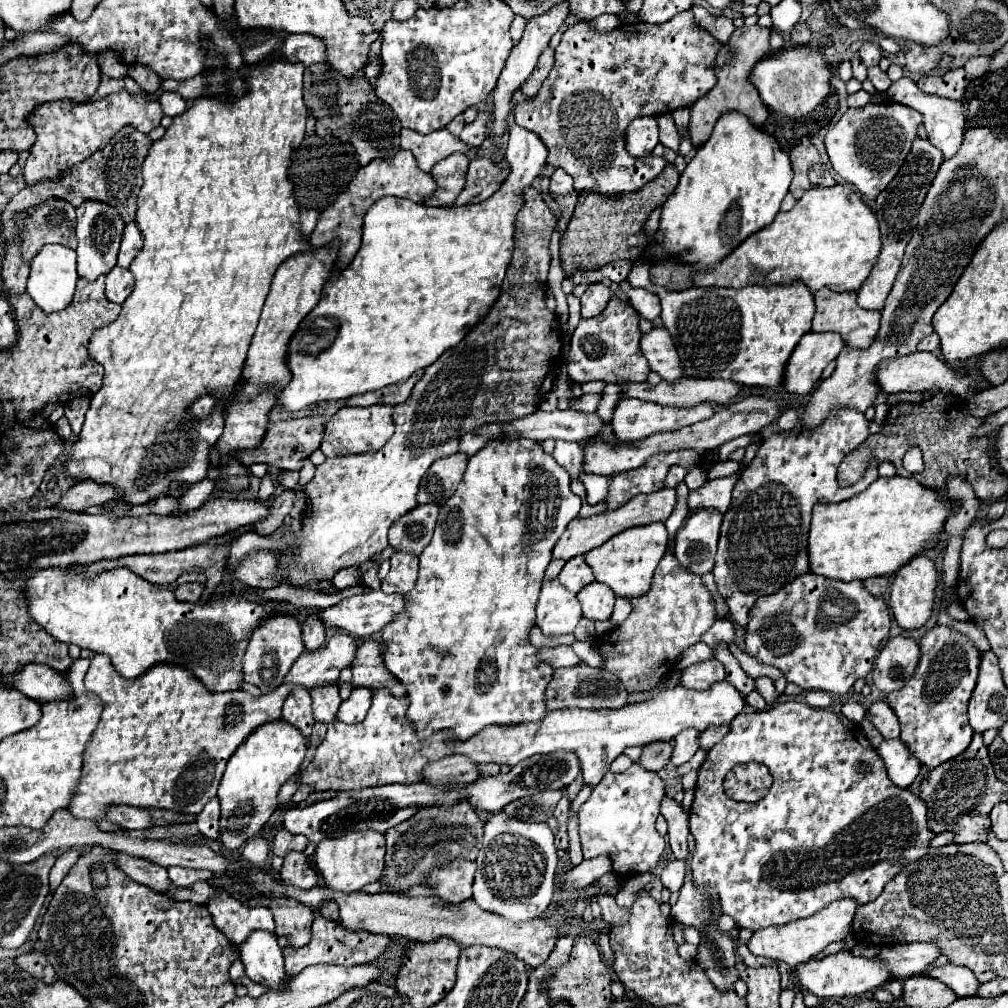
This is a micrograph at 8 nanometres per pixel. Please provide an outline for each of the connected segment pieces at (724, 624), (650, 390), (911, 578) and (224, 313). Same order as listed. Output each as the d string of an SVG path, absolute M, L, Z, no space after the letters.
M720 617L710 629L708 629L708 633L704 635L704 639L702 639L712 651L720 645L720 643L726 643L728 647L734 643L734 625L732 625L732 621L730 619L726 619L726 617Z
M682 379L674 385L660 381L658 385L650 383L630 383L622 389L622 397L636 397L642 401L652 401L664 407L694 407L704 401L728 403L738 395L742 387L730 381L718 379Z
M916 555L910 563L902 565L896 571L896 575L892 579L892 589L890 589L890 607L892 607L894 617L900 627L916 629L928 621L928 617L932 613L932 605L934 605L936 585L938 585L938 573L936 573L934 563L926 555Z
M272 57L272 61L258 61L248 67L246 75L246 93L242 97L232 99L220 99L220 97L200 97L196 99L182 115L172 117L172 125L166 129L164 137L154 141L144 163L142 163L142 177L144 185L138 195L138 211L136 211L136 223L144 237L144 247L136 255L136 259L130 265L130 271L134 275L134 289L128 295L128 299L122 303L122 313L118 319L106 327L100 327L94 331L90 339L88 353L92 359L104 365L104 383L100 391L92 397L90 409L86 413L86 421L82 427L80 437L76 439L76 445L72 449L72 455L66 463L66 473L74 479L92 479L96 483L112 483L124 493L124 501L130 501L134 505L146 503L150 499L156 499L160 493L168 493L168 485L172 481L178 483L198 483L206 477L206 471L210 467L208 461L208 447L214 445L224 429L224 417L222 413L212 413L206 421L192 421L186 417L186 407L200 397L202 393L218 393L226 395L230 389L238 383L248 345L252 341L252 335L256 331L262 305L270 291L270 281L280 267L284 259L290 255L306 249L306 237L298 231L298 205L292 197L292 183L288 179L288 167L290 167L290 155L292 151L302 143L304 139L304 127L308 109L304 105L302 97L302 75L304 65L302 63L290 63L284 57Z

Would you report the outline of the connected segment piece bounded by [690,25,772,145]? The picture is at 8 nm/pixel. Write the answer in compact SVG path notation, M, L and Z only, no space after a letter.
M752 25L752 27L734 29L730 41L724 43L716 55L716 63L714 63L714 73L718 77L716 85L706 93L706 97L700 97L690 107L690 137L692 137L694 145L702 145L710 137L718 117L726 111L740 111L740 113L748 115L748 119L754 125L762 125L766 121L770 111L762 103L758 89L748 81L748 77L750 77L752 69L756 67L756 63L770 55L772 55L772 49L770 49L770 29L768 27Z

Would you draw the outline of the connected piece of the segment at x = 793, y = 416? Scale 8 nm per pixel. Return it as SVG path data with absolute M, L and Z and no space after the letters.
M788 409L788 411L784 411L784 413L778 417L776 423L778 423L778 427L780 427L782 431L790 431L790 429L798 427L800 419L798 419L798 413L796 413L794 409Z

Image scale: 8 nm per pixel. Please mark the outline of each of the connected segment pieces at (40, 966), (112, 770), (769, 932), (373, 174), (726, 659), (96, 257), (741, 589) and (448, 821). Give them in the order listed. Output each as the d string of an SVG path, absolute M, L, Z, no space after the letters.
M42 951L20 955L20 957L14 959L14 965L18 965L20 969L26 969L36 979L44 979L46 983L52 983L52 981L58 979L52 965L46 961L46 955Z
M334 633L322 649L304 651L296 659L296 663L288 671L286 683L282 683L278 689L260 697L248 695L248 699L236 699L234 691L212 693L188 669L176 663L172 665L156 663L140 677L126 679L114 669L108 655L96 655L86 673L84 685L90 693L94 693L102 701L104 707L102 707L98 727L92 733L92 739L84 751L82 777L74 793L74 801L68 807L70 813L82 819L100 819L104 817L104 809L108 805L124 803L134 807L162 807L162 809L174 809L180 813L198 815L202 807L216 795L226 761L230 759L234 749L258 725L280 719L282 701L286 699L286 693L290 693L290 685L304 685L306 689L312 689L318 685L328 685L330 681L338 681L340 671L352 665L356 651L358 651L356 639L352 639L348 633Z
M854 899L834 901L834 905L828 905L826 909L818 911L818 915L814 915L814 917L802 919L802 921L792 921L792 923L786 923L780 927L754 931L752 939L748 941L748 949L752 951L752 955L784 961L788 967L794 969L802 961L808 961L816 953L824 951L830 943L846 939L852 933L852 921L854 921L856 909L858 909L858 903Z
M398 151L392 159L374 159L368 165L360 167L360 171L356 173L354 181L346 189L346 193L342 193L328 209L324 209L320 213L318 225L310 233L310 243L314 247L320 247L320 245L330 243L334 237L340 237L340 253L338 253L340 257L338 257L338 263L346 265L348 261L352 261L352 257L356 255L356 251L360 247L362 217L364 217L364 213L370 209L370 205L376 199L380 199L384 195L396 195L396 197L406 197L410 201L420 203L434 189L436 189L434 177L430 173L424 173L418 167L416 157L410 151Z
M720 645L718 651L714 653L714 657L718 657L718 659L724 663L724 667L726 667L726 681L732 683L742 695L748 695L748 693L754 689L754 681L742 671L740 663L738 663L736 657L728 651L728 647Z
M84 201L80 207L76 207L76 237L78 237L78 275L86 281L96 281L98 275L108 273L116 265L118 247L122 241L124 225L120 213L102 201Z
M836 411L836 415L830 415L814 433L808 435L796 435L796 433L778 433L768 437L760 451L756 453L754 461L746 467L746 471L740 475L740 481L734 487L732 493L732 505L724 513L722 529L720 529L720 541L718 541L718 553L714 563L714 579L718 585L718 591L728 603L730 617L746 627L746 615L750 611L750 605L766 593L774 593L774 589L780 589L786 585L786 581L792 581L794 577L808 573L806 565L806 533L810 527L810 515L814 503L838 503L844 499L850 499L852 495L864 491L874 479L878 479L878 467L872 463L872 467L866 469L864 477L854 483L850 489L840 489L836 481L836 471L846 455L846 451L856 449L866 441L870 435L868 431L868 419L858 411Z
M458 805L458 809L450 809L450 813L438 813L438 809L416 813L410 821L404 821L386 833L386 865L380 885L404 895L414 885L420 885L436 867L446 867L456 859L474 861L482 845L482 833L484 821L470 805Z

